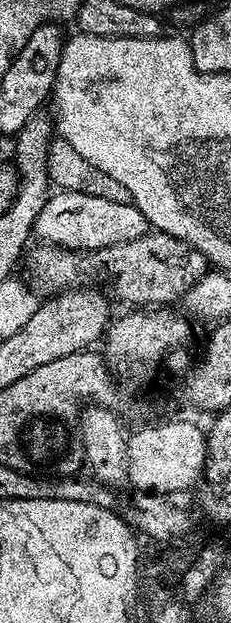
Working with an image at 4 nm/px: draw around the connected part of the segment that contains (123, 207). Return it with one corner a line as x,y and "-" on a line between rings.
62,191
48,196
45,207
41,207
41,215
37,215
33,230
34,236
39,237
38,240
44,245
58,245
60,249
76,251
108,249
141,239
147,232
149,226
145,215
141,215
134,203
117,203
109,199
97,199
97,195

